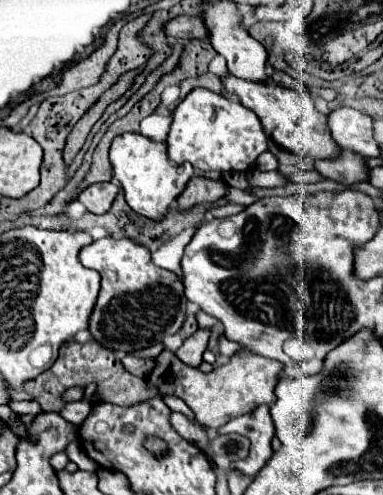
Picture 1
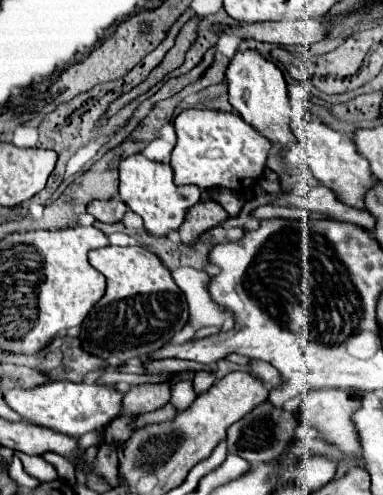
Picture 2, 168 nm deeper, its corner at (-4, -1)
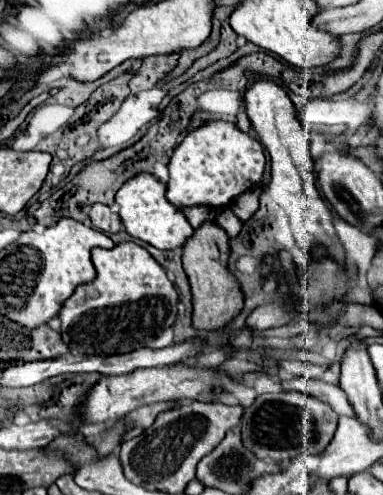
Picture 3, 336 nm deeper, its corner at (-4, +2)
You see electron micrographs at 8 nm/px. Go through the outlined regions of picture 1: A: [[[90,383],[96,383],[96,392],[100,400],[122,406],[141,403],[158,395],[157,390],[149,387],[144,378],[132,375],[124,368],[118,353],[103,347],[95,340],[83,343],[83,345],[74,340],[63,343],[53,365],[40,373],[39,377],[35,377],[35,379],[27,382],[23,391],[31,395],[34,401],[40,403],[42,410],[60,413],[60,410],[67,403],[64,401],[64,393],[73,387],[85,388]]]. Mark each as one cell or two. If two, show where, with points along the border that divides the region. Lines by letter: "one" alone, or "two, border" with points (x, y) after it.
A: one

